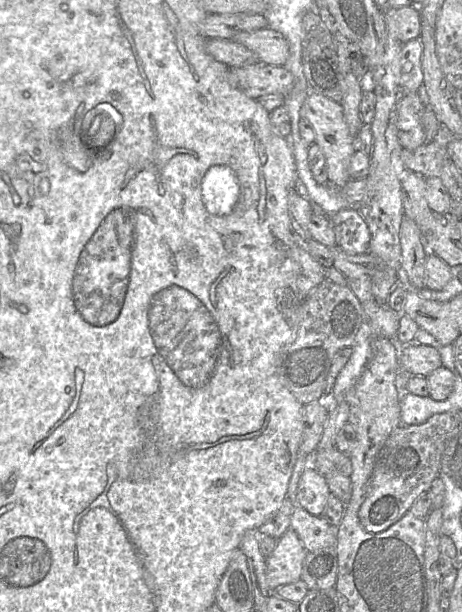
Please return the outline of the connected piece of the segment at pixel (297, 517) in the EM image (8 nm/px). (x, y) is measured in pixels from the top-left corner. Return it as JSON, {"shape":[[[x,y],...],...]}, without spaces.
{"shape":[[[297,505],[291,516],[290,529],[299,536],[307,552],[336,546],[336,528],[321,517],[314,516]]]}

